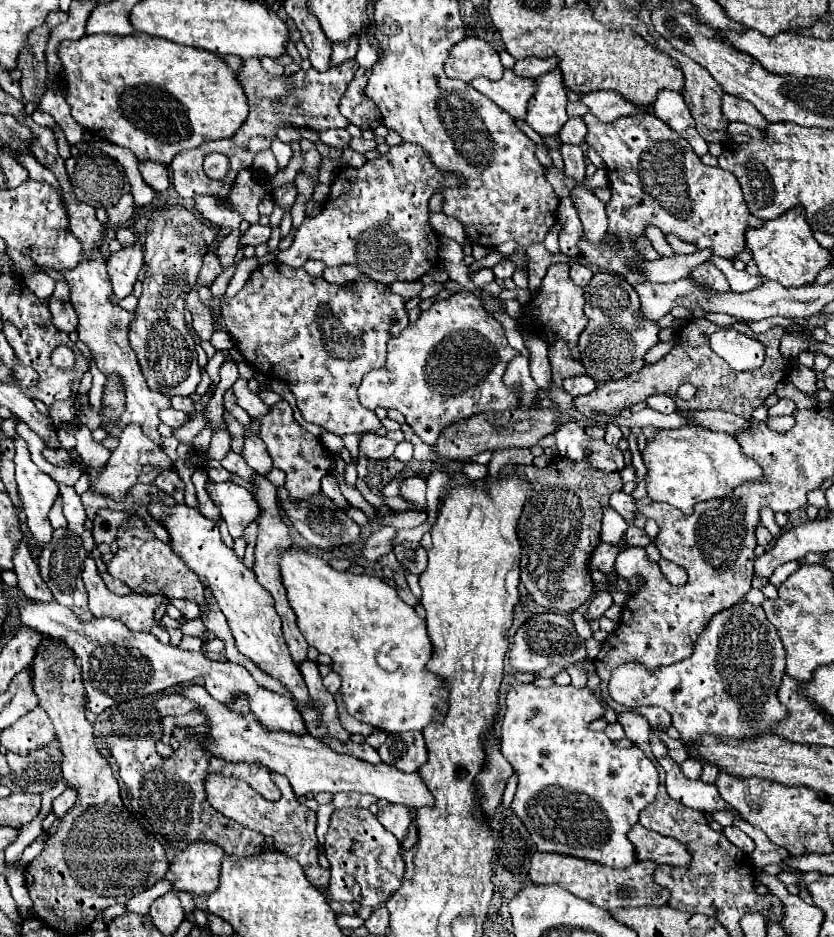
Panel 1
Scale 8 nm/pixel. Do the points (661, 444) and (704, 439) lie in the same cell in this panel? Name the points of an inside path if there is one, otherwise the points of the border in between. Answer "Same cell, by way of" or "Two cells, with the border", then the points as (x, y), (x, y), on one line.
Same cell, by way of (682, 447)

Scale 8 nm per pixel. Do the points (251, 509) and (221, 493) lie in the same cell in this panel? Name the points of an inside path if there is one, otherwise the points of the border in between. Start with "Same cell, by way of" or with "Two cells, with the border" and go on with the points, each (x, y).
Same cell, by way of (236, 505)

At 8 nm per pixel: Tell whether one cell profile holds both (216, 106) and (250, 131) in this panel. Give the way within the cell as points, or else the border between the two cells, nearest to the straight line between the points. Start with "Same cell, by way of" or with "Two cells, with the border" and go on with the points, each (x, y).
Two cells, with the border (185, 151), (198, 148), (201, 144), (208, 141), (232, 138), (245, 123), (250, 108), (243, 85), (240, 85), (238, 79), (238, 72)

